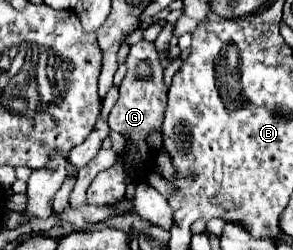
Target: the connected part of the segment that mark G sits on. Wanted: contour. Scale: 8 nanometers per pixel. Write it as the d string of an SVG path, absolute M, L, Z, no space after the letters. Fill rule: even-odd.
M146 39L130 45L126 65L128 65L128 73L120 85L120 97L118 97L118 101L112 107L110 117L108 117L110 129L118 131L126 139L126 147L122 149L122 153L118 153L116 163L110 169L98 173L96 179L90 183L90 187L86 191L88 205L108 205L108 203L120 201L126 195L126 185L130 179L138 183L156 171L152 147L146 139L152 131L162 133L162 121L164 121L164 111L166 111L166 93L168 93L168 87L164 85L164 67L160 63L160 57L158 57L154 43L146 41ZM144 59L150 61L150 65L154 69L154 77L150 81L136 77L136 65L138 65L138 61L144 61Z

